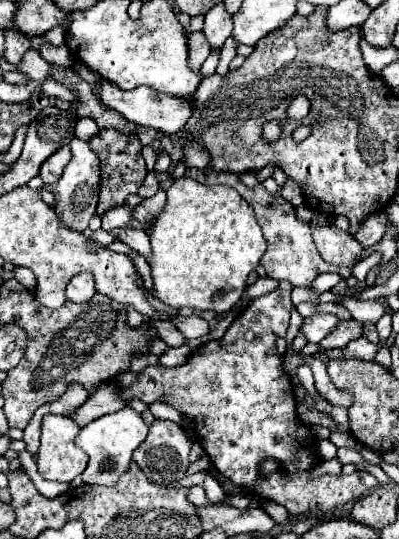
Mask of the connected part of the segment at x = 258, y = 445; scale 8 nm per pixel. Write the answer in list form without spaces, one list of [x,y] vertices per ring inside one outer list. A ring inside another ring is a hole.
[[[285,280],[279,282],[279,288],[273,290],[271,294],[251,300],[247,308],[235,318],[235,322],[231,324],[231,328],[221,340],[201,344],[181,366],[175,368],[165,368],[161,364],[147,366],[131,386],[119,390],[119,396],[127,402],[139,398],[145,404],[151,404],[151,400],[163,400],[169,406],[173,406],[181,416],[189,416],[195,422],[197,442],[209,454],[217,472],[229,482],[243,486],[247,494],[277,502],[285,506],[291,516],[329,516],[331,518],[331,512],[337,506],[343,506],[351,500],[365,496],[369,490],[377,488],[379,482],[375,476],[363,470],[357,470],[355,478],[335,478],[335,482],[331,484],[317,484],[319,482],[317,478],[309,478],[309,470],[313,470],[321,462],[317,450],[319,440],[313,436],[311,428],[297,418],[293,382],[291,376],[283,370],[283,356],[287,354],[285,332],[289,326],[289,312],[293,306],[291,288],[293,288],[291,282]],[[263,460],[279,462],[281,472],[285,474],[261,476],[259,470]]]

